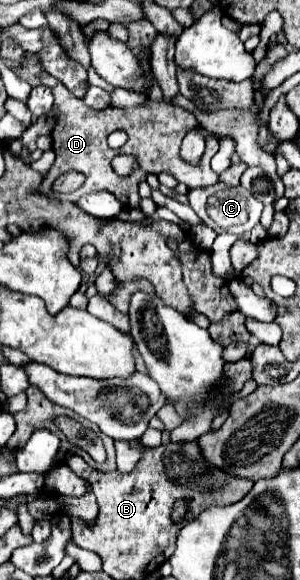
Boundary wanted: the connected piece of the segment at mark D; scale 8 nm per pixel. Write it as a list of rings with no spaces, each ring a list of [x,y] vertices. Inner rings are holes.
[[[31,55],[31,57],[25,57],[21,61],[21,67],[17,71],[19,79],[27,81],[31,87],[37,87],[37,85],[47,85],[51,87],[53,95],[55,95],[55,107],[57,107],[57,125],[51,133],[51,139],[53,139],[53,151],[55,151],[55,163],[53,167],[49,169],[49,173],[45,175],[41,187],[39,187],[39,193],[41,195],[47,195],[51,193],[51,185],[53,181],[67,173],[67,171],[79,171],[87,177],[85,181],[85,193],[91,193],[91,191],[99,191],[99,189],[105,189],[109,193],[113,193],[125,207],[133,209],[139,205],[139,193],[137,193],[137,183],[145,179],[147,173],[161,173],[161,171],[167,171],[178,181],[178,184],[185,184],[189,189],[197,187],[209,187],[209,185],[215,185],[217,183],[217,173],[211,169],[209,161],[211,157],[217,153],[219,149],[219,143],[217,139],[207,133],[207,149],[201,157],[201,161],[197,165],[191,165],[187,163],[185,159],[181,159],[179,155],[179,147],[181,147],[181,141],[185,137],[185,133],[197,125],[197,119],[193,113],[181,109],[181,107],[175,107],[171,103],[153,103],[153,101],[147,101],[147,105],[141,105],[139,109],[115,109],[115,107],[109,107],[109,109],[103,109],[103,111],[95,111],[91,107],[87,107],[81,99],[77,99],[75,95],[69,93],[69,89],[55,77],[51,77],[47,71],[39,69],[39,63],[37,63],[37,55]],[[115,129],[121,129],[125,133],[129,133],[129,141],[125,147],[121,149],[111,149],[107,145],[107,135],[109,131],[115,131]],[[113,155],[133,155],[137,157],[139,161],[139,169],[135,169],[129,177],[119,177],[113,167],[111,167],[111,159]]]

